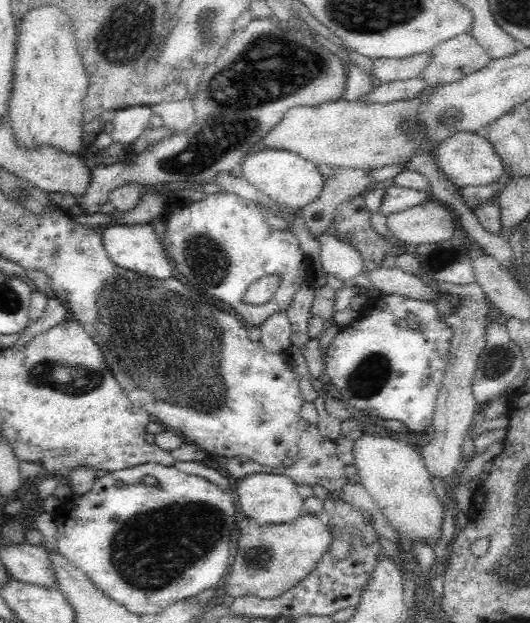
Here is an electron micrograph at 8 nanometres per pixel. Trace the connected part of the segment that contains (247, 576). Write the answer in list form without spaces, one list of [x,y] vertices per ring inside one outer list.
[[[307,511],[293,523],[259,527],[250,519],[238,521],[240,539],[231,569],[222,579],[221,587],[226,598],[254,595],[272,599],[297,586],[310,575],[329,551],[333,536],[323,516],[314,516]]]

